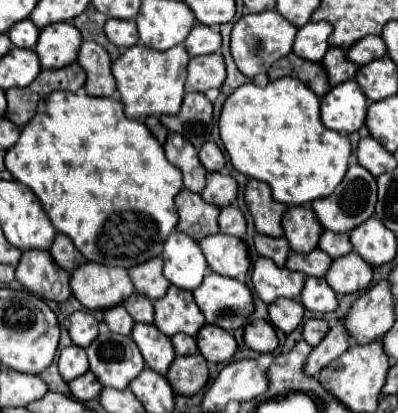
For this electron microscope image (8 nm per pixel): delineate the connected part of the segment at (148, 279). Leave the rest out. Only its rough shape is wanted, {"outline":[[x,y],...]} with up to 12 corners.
{"outline":[[162,259],[128,269],[136,293],[156,301],[170,281]]}

